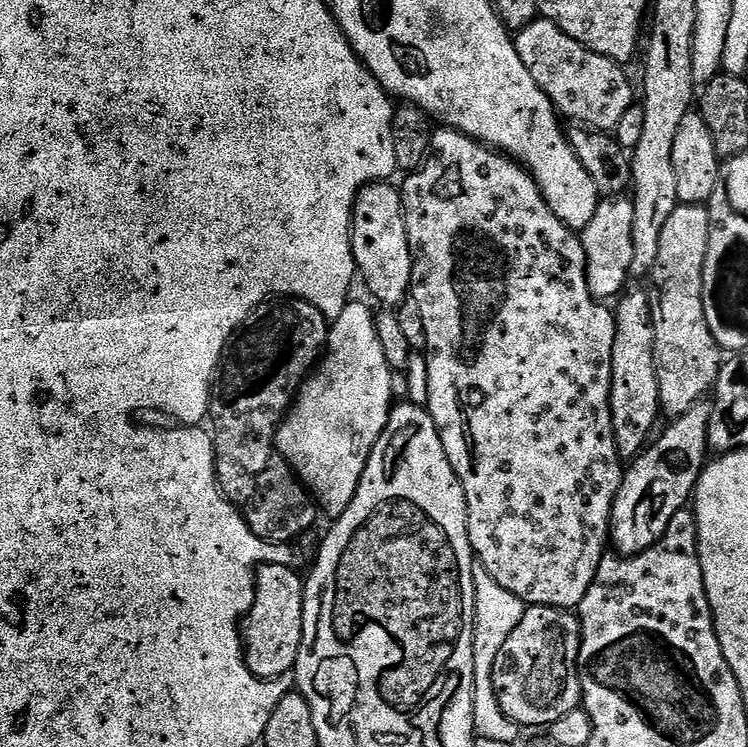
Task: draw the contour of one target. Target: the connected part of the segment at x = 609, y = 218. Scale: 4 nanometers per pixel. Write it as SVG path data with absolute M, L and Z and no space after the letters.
M628 198L601 199L594 218L579 233L588 259L588 285L592 296L601 302L611 301L625 291L634 262L634 214L636 205Z

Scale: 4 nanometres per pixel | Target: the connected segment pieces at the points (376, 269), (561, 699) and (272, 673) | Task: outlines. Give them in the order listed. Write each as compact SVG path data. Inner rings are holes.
M388 182L368 184L356 195L356 208L352 212L352 253L356 259L356 267L359 275L368 279L369 290L384 306L401 305L412 287L412 251L408 245L404 203L400 197L401 189L391 188L392 186Z
M550 606L525 607L522 622L514 626L492 667L496 697L515 724L525 729L550 726L572 711L574 701L564 695L574 684L581 639L580 617L575 611Z
M268 563L256 571L255 602L244 620L244 641L247 666L260 680L280 679L295 669L301 648L305 581L294 569Z

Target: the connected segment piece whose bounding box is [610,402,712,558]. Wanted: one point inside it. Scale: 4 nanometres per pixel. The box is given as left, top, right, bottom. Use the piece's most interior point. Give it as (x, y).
(656, 485)

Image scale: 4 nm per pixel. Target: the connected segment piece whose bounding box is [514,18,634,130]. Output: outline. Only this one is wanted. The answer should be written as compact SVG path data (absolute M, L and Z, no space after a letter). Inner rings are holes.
M537 18L514 36L518 58L530 70L534 82L552 99L561 117L576 120L577 125L592 130L614 130L622 122L622 114L634 107L632 84L625 69L616 61L582 46L554 22Z

